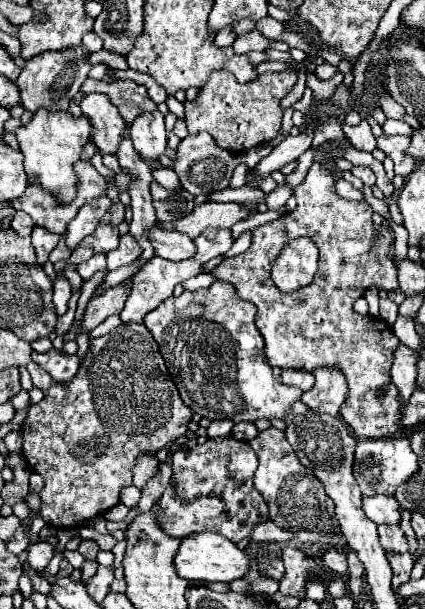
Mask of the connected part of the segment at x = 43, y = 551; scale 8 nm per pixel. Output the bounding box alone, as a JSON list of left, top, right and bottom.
[28,542,54,572]

